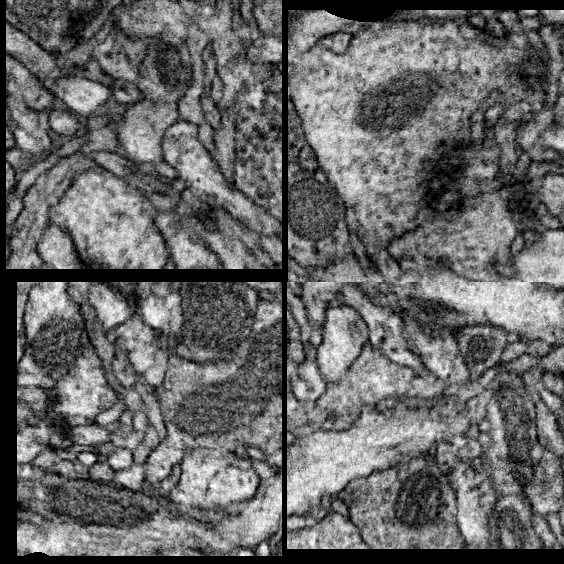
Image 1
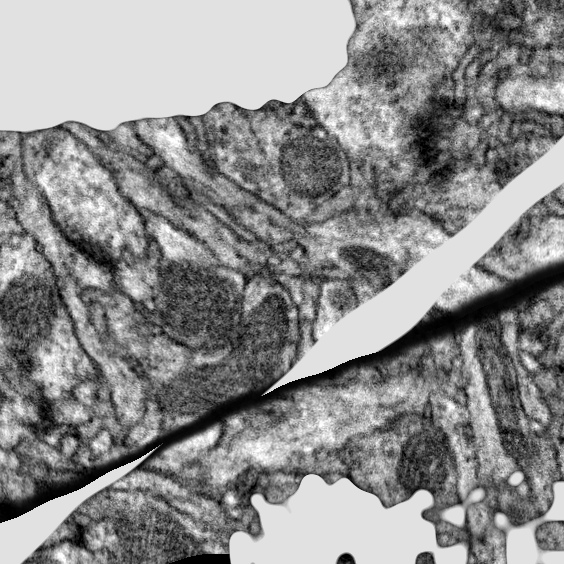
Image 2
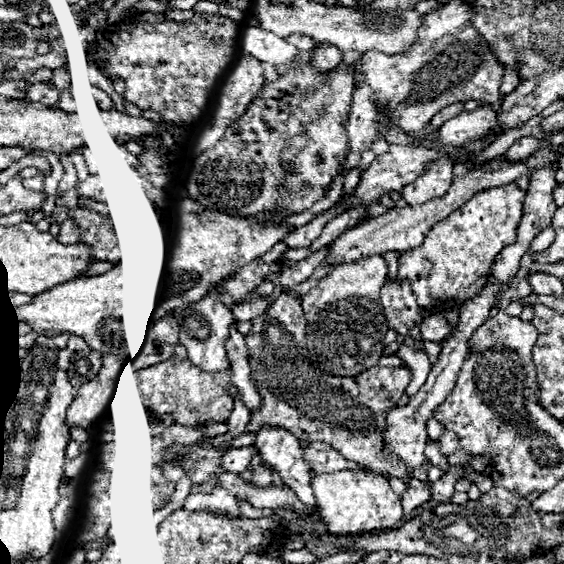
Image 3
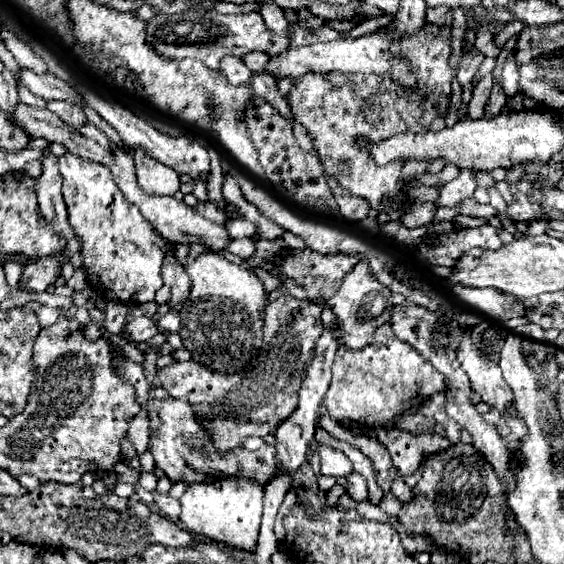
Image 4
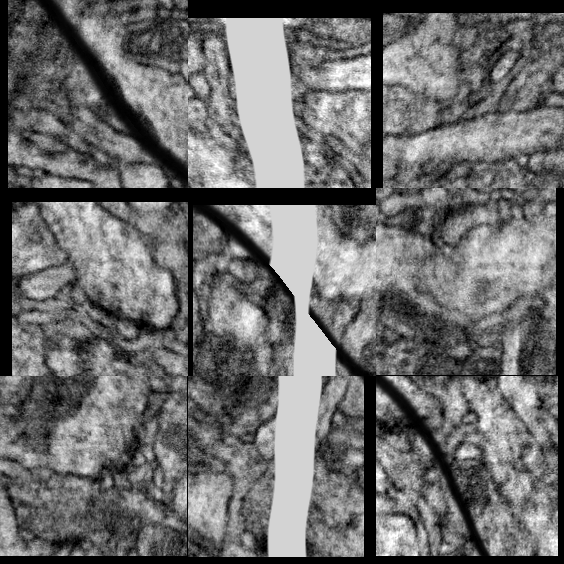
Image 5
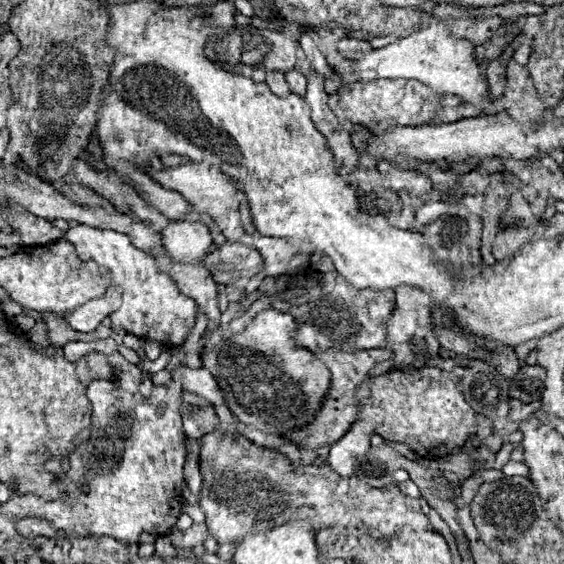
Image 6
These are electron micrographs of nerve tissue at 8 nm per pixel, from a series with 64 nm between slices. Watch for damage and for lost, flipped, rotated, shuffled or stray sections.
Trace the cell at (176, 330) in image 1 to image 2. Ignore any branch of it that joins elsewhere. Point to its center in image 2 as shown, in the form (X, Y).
(135, 279)

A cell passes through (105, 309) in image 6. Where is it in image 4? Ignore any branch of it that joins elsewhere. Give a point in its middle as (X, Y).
(38, 276)

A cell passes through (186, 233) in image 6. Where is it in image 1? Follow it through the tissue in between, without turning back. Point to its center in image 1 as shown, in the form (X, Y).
(165, 74)

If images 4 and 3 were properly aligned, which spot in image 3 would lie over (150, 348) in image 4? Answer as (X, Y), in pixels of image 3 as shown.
(418, 352)

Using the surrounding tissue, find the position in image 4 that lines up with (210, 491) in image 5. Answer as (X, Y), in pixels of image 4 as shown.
(240, 509)

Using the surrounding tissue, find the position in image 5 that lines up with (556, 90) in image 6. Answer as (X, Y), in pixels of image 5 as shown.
(537, 94)

